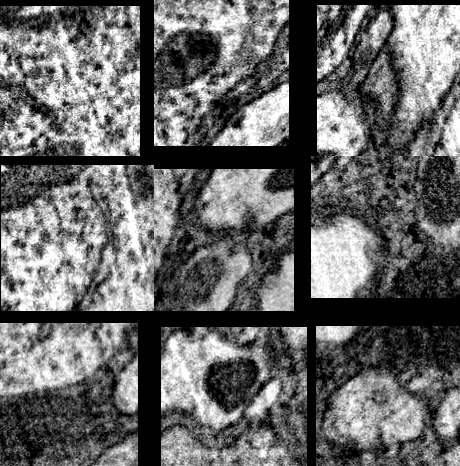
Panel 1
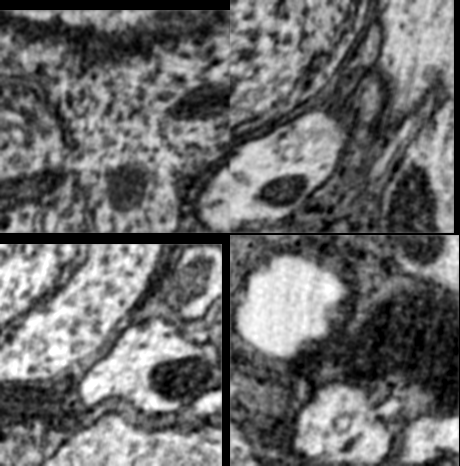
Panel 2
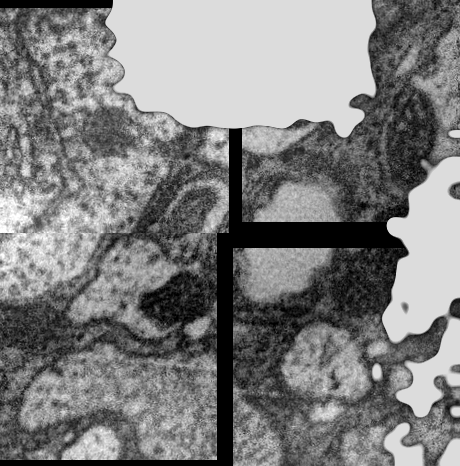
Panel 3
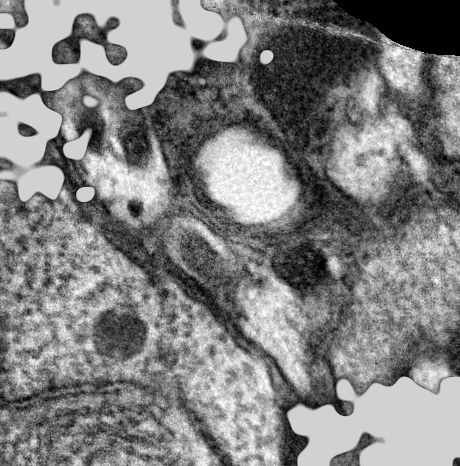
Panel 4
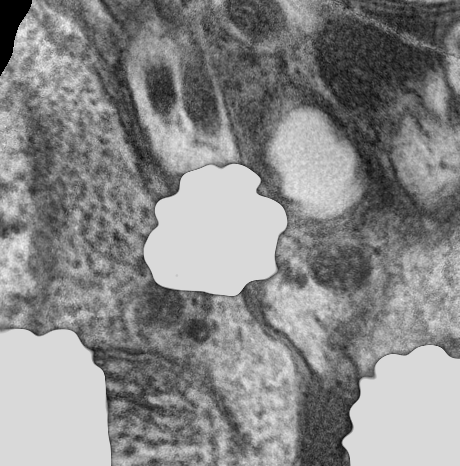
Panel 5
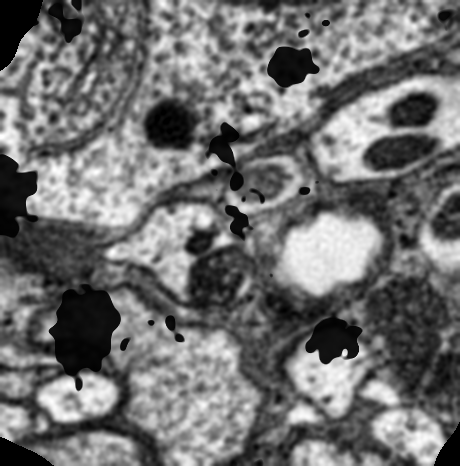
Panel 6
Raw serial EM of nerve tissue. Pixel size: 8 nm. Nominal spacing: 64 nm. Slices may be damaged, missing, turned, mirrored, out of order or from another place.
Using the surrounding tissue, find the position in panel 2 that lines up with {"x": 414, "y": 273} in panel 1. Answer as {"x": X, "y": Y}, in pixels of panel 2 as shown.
{"x": 386, "y": 322}

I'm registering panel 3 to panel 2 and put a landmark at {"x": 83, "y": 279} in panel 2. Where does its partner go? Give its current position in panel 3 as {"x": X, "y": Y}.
{"x": 77, "y": 212}

